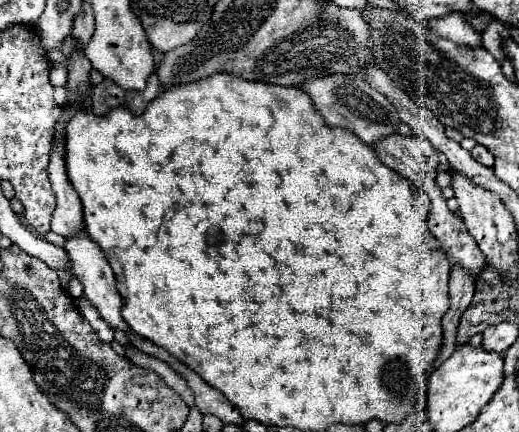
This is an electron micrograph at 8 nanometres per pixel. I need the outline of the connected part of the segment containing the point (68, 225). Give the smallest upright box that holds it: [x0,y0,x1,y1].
[48,144,84,238]

